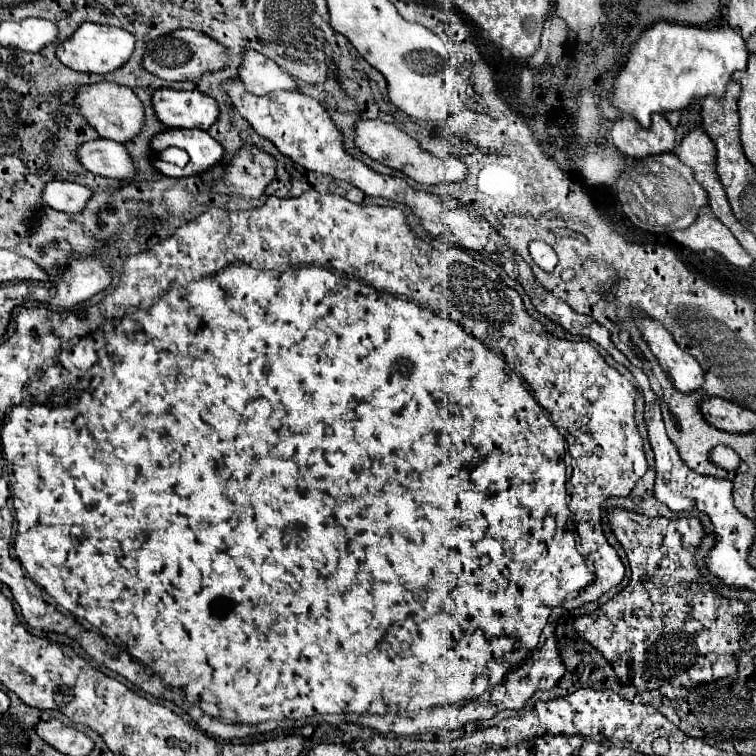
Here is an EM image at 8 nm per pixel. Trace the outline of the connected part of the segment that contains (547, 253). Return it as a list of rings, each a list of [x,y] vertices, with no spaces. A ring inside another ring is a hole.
[[[533,240],[531,244],[529,244],[529,252],[531,252],[531,258],[535,260],[535,264],[537,266],[541,266],[543,270],[553,270],[555,268],[555,264],[557,264],[557,254],[555,254],[555,250],[549,246],[549,244],[545,244],[545,242],[541,242],[541,240]]]

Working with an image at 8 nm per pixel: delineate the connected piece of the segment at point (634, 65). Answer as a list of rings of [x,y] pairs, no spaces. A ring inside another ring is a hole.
[[[657,22],[635,42],[625,68],[617,76],[611,102],[621,112],[637,118],[643,128],[649,128],[655,112],[665,114],[681,110],[693,98],[723,96],[733,72],[743,70],[747,66],[747,58],[749,52],[737,28],[725,26],[717,30],[703,30]]]

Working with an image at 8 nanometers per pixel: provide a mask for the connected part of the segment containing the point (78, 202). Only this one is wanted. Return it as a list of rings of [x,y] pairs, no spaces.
[[[49,182],[43,190],[43,200],[53,210],[65,212],[65,214],[79,214],[85,210],[87,202],[91,198],[91,190],[75,184],[75,182]]]

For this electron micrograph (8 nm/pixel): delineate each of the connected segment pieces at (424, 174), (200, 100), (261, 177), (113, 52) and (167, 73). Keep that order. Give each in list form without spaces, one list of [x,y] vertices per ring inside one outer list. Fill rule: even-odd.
[[[359,120],[357,130],[355,130],[355,144],[357,148],[361,148],[361,152],[365,152],[369,158],[383,162],[395,170],[401,170],[403,174],[407,174],[409,178],[413,178],[415,182],[421,184],[441,184],[441,182],[459,182],[467,178],[469,168],[465,166],[463,160],[459,160],[457,156],[445,156],[445,158],[437,158],[431,152],[423,150],[419,140],[411,138],[409,134],[405,134],[403,130],[399,130],[393,124],[387,124],[383,120]]]
[[[161,88],[153,94],[153,106],[157,118],[167,126],[167,128],[199,128],[199,130],[209,130],[219,118],[219,104],[215,98],[199,92],[199,90],[173,90],[173,88]]]
[[[245,146],[227,166],[223,180],[215,184],[215,192],[237,194],[241,198],[259,198],[275,176],[275,160],[257,146]]]
[[[85,22],[81,24],[75,34],[57,46],[57,58],[69,66],[71,70],[77,72],[93,72],[93,74],[109,74],[119,70],[127,60],[133,56],[135,50],[135,36],[123,28],[117,26],[103,26],[103,24],[93,24]]]
[[[175,30],[165,36],[159,36],[155,42],[147,44],[147,54],[143,58],[143,68],[163,80],[193,80],[197,82],[203,74],[223,70],[231,64],[229,50],[213,40],[211,36],[195,30]]]

